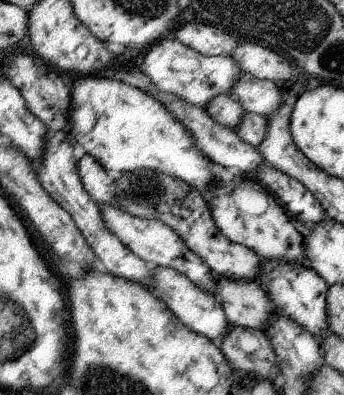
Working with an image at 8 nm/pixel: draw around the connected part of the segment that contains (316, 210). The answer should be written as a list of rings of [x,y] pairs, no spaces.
[[[268,163],[257,170],[256,176],[288,209],[289,216],[301,224],[319,224],[327,217],[319,201],[295,178],[279,172]]]

